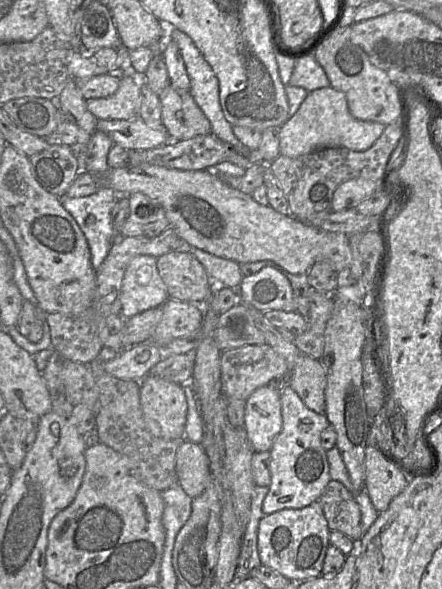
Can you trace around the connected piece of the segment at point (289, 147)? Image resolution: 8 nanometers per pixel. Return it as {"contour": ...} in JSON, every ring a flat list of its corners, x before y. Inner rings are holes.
{"contour":[[331,86,319,88,309,92,298,111,280,127,280,155,299,157,329,147,365,151,378,140,384,128,385,125,381,123,354,118,349,112,347,99,343,92]]}

